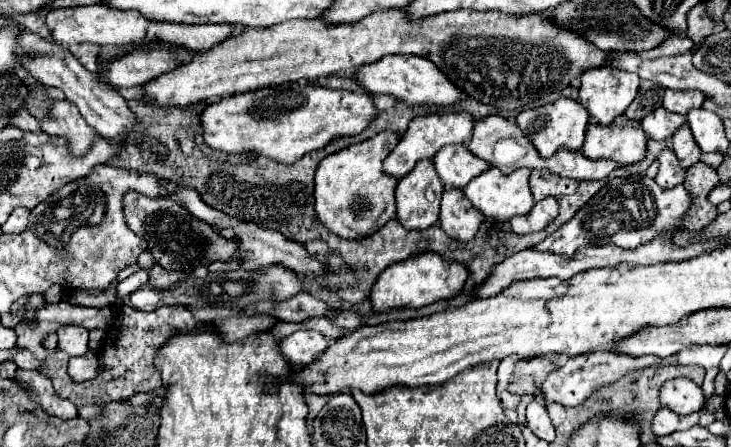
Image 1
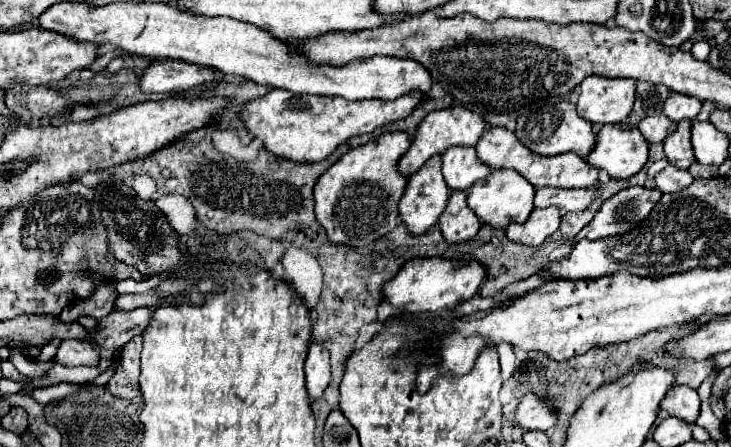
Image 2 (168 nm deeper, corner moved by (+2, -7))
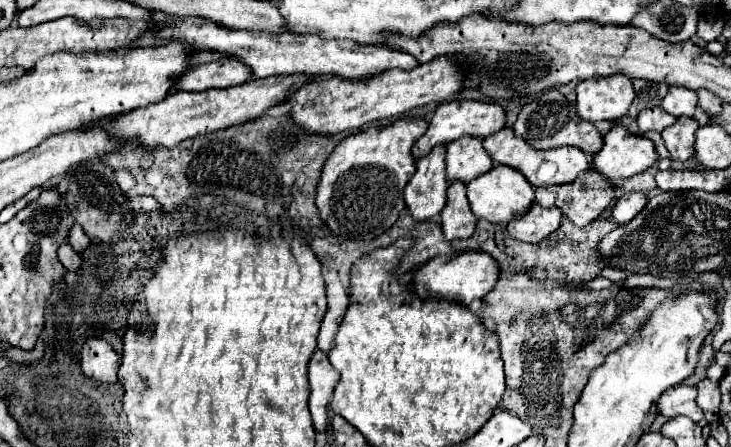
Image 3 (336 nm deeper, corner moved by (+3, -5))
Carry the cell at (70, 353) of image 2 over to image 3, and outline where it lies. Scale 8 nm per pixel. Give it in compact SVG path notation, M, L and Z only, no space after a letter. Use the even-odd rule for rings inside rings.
M92 337L84 343L80 353L80 365L86 377L102 383L116 383L116 371L120 365L120 355L102 337Z

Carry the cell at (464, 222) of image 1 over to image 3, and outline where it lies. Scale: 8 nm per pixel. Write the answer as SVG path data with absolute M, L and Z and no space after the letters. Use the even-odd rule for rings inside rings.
M452 181L448 187L448 201L440 213L442 231L448 241L466 239L476 229L476 217L468 207L466 199L466 185Z

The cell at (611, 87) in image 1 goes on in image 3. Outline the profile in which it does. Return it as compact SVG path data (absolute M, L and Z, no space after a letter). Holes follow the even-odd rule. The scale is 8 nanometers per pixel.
M622 73L608 77L594 75L590 79L584 79L578 83L576 93L578 115L586 121L620 119L628 113L628 107L634 101L632 81Z

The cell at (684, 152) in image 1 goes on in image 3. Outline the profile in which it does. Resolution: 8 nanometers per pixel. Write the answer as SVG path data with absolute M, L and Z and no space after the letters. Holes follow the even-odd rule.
M682 117L682 119L676 119L676 123L672 127L666 127L660 133L672 159L686 161L686 159L694 157L694 133L696 133L696 129L698 129L696 119Z

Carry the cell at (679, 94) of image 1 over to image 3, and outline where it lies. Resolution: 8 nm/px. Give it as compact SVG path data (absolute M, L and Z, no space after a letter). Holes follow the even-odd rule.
M670 87L666 99L662 101L664 111L668 111L674 117L694 117L694 109L698 105L696 91L684 89L684 87Z

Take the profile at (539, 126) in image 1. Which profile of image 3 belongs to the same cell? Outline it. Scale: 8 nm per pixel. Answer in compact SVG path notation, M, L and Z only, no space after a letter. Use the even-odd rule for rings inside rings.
M548 89L542 95L538 95L532 103L524 105L516 123L514 123L514 133L522 137L526 143L530 143L534 149L554 149L562 145L574 145L582 149L586 155L594 155L602 149L602 135L594 127L594 123L584 121L576 113L576 103L562 95L556 89Z

